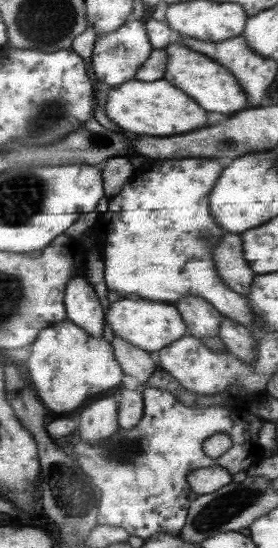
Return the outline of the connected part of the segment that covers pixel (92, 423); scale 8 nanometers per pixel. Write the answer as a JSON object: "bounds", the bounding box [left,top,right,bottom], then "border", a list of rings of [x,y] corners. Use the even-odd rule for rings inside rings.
{"bounds":[79,395,120,443],"border":[[[115,395],[95,399],[79,415],[81,440],[95,443],[110,439],[120,431],[119,409]]]}

